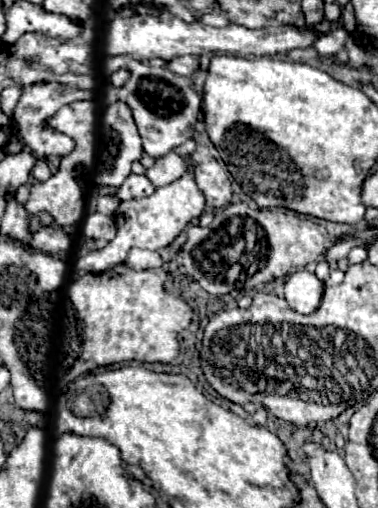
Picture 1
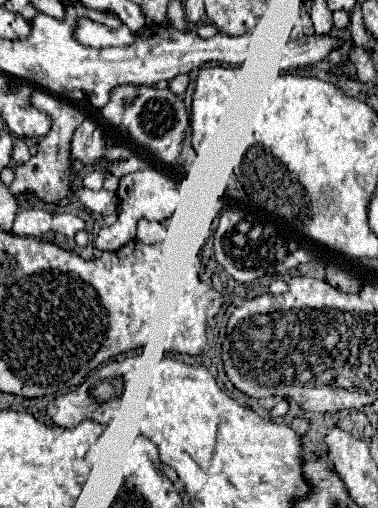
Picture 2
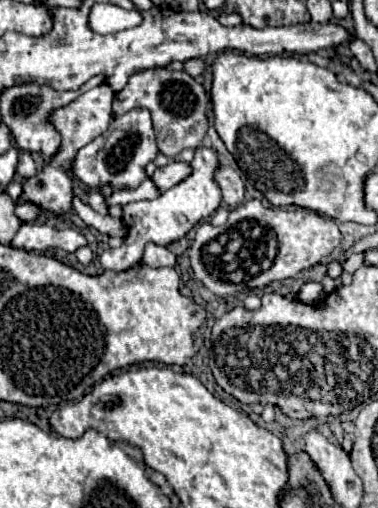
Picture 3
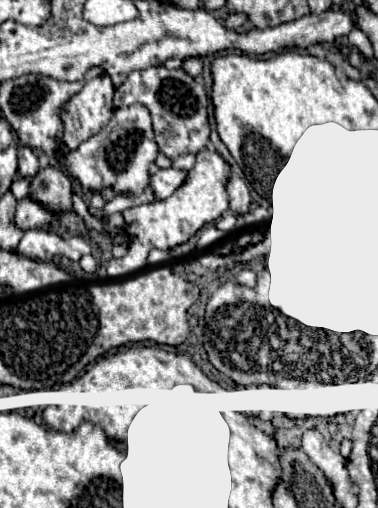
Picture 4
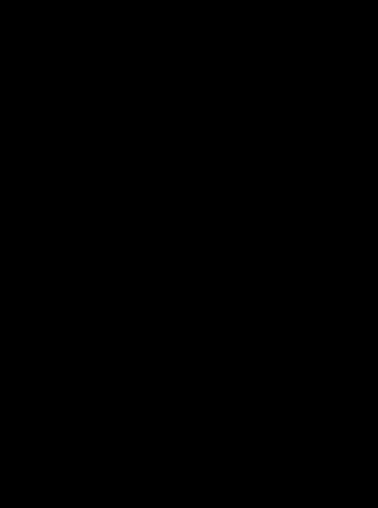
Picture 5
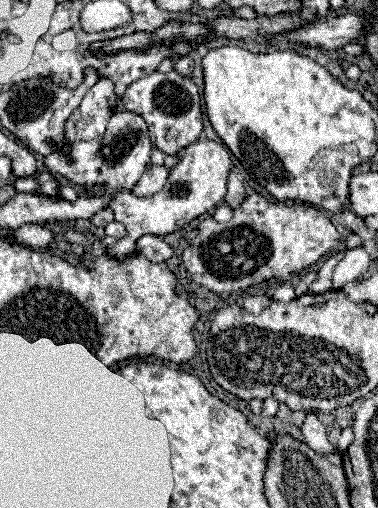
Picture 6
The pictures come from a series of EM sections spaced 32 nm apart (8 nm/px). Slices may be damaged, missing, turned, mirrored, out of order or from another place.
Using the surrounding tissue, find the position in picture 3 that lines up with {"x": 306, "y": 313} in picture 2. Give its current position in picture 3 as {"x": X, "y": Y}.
{"x": 275, "y": 328}

